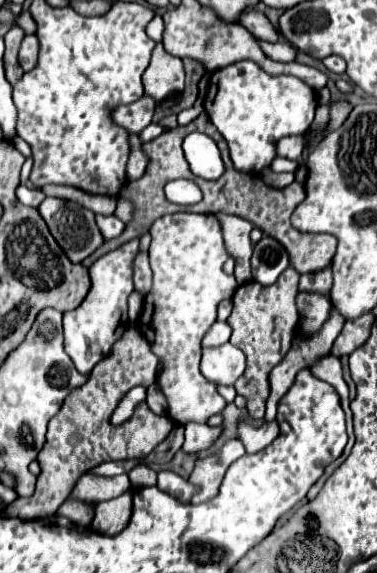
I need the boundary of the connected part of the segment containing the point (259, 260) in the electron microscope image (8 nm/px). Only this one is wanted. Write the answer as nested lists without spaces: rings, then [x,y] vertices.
[[[263,237],[255,247],[253,247],[253,257],[251,257],[251,271],[253,279],[271,285],[279,279],[279,275],[289,267],[289,253],[285,247],[273,239],[273,237]]]

